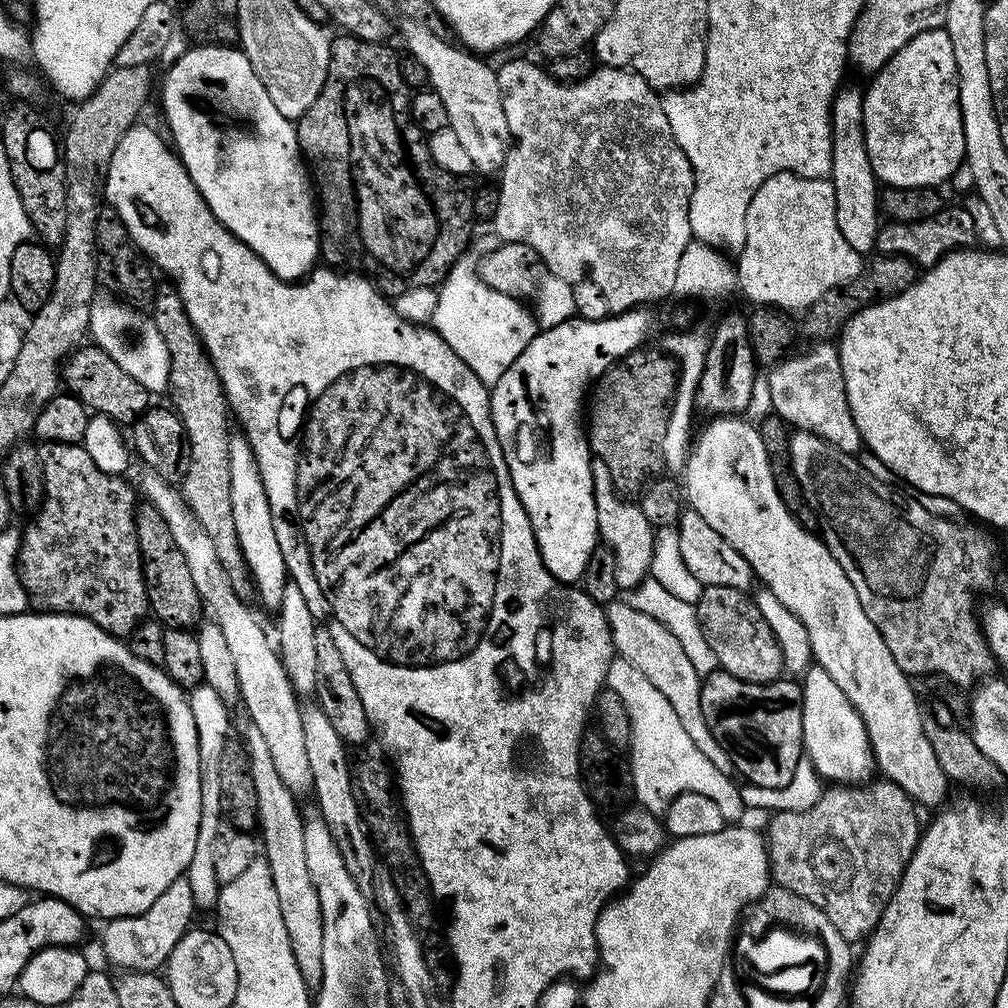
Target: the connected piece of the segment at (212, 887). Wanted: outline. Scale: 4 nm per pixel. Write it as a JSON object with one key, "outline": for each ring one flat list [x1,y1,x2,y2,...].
{"outline":[[197,686,191,689,190,714,194,714,194,730,198,730,198,770,202,786,202,806,200,807,200,829,198,842,194,846,194,858,190,858,190,866,186,878,190,882,190,894,197,909,215,909,222,887,218,874,214,871,214,834,217,824,221,823,220,799,222,798,222,750,230,739,228,732,232,728,232,720,228,717,229,705,212,688]]}

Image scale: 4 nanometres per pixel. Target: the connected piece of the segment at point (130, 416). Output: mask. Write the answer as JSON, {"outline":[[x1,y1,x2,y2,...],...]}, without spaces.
{"outline":[[95,346,77,347,62,364,62,384,93,413,108,416,120,426,131,426,150,407,150,393,130,377,114,359]]}

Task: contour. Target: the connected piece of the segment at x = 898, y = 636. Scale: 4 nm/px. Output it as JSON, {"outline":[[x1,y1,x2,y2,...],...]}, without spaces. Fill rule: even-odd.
{"outline":[[796,430,789,435,788,460,794,477,802,488,806,502,817,515,818,532,824,545,828,547,830,554,834,554,838,566,842,566,842,570,846,570,846,578,850,578,850,586,854,586,854,590,858,594,858,602,862,602,862,610,866,610,866,618,870,618,870,622,874,622,874,626,878,626,878,634,882,634,886,646,890,646,890,654,894,654,894,662,898,662,901,670,912,678,916,678,916,676,923,678,933,674,944,676,948,680,953,680,958,686,965,686,964,684,968,683,971,685,977,678,987,677,991,673,988,671,993,671,994,668,992,652,988,648,988,643,984,641,983,632,980,631,977,613,975,611,972,613,972,595,975,592,986,591,996,580,995,574,992,573,996,568,996,544,983,532,985,529,959,524,961,521,956,518,934,515,930,510,926,510,920,505,919,499,912,497,911,500,910,497,903,496,898,489,891,488,891,483,888,480,874,478,874,474,867,472,863,463,855,455,844,453,842,449,828,444,827,441,813,433]]}

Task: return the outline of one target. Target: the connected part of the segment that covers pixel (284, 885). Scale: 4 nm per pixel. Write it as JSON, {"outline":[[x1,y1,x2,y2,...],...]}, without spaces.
{"outline":[[245,721,244,724,240,736,251,760,251,777,254,778,255,793,258,794,258,826,260,831,262,830,262,848,263,851,264,848,266,850,264,857,271,869,274,906,289,932,290,946,302,978,308,986,316,986,323,977,323,922,317,888,312,882,306,861,304,816,301,816,298,810,295,793,285,786,274,767,274,762,271,761,266,738,251,721]]}

